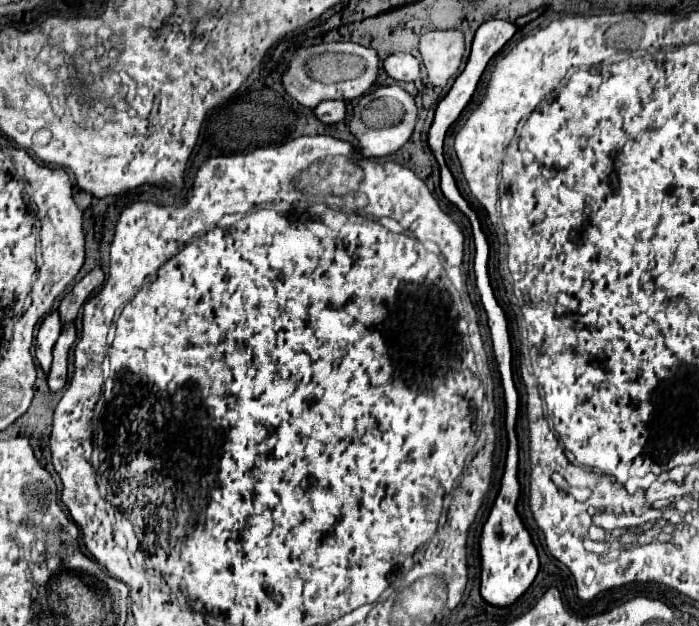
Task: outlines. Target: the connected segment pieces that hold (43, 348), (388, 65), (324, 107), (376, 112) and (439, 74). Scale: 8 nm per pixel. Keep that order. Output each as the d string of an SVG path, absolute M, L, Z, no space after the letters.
M54 310L44 318L44 322L40 324L40 330L36 334L36 358L38 358L38 362L46 374L50 372L52 348L60 336L60 330L62 330L60 314Z
M404 52L386 56L382 62L382 70L386 72L388 78L392 78L396 82L412 82L412 80L418 80L418 76L420 76L418 60Z
M320 102L314 108L314 116L324 124L336 124L346 116L344 102Z
M390 84L366 92L366 96L358 98L350 116L350 132L358 140L358 148L356 148L358 154L362 158L380 158L396 152L410 140L416 118L418 118L418 110L414 98L400 86Z
M432 30L420 36L418 50L432 86L444 88L452 76L458 74L464 60L466 44L458 30Z

